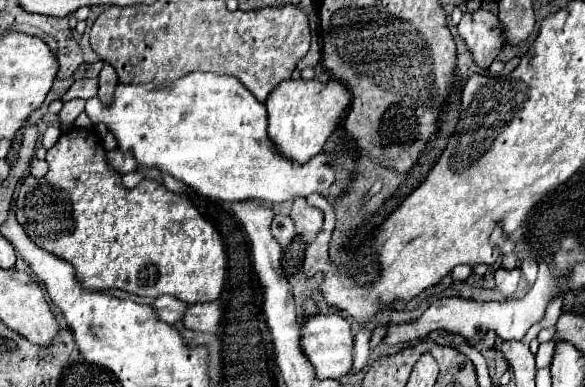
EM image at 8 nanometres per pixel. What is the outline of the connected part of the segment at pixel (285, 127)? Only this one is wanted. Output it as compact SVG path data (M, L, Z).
M288 79L282 81L266 99L268 107L268 133L276 143L278 151L298 163L310 161L318 155L326 143L326 139L338 129L346 111L350 107L350 91L338 79L316 81L316 79Z

